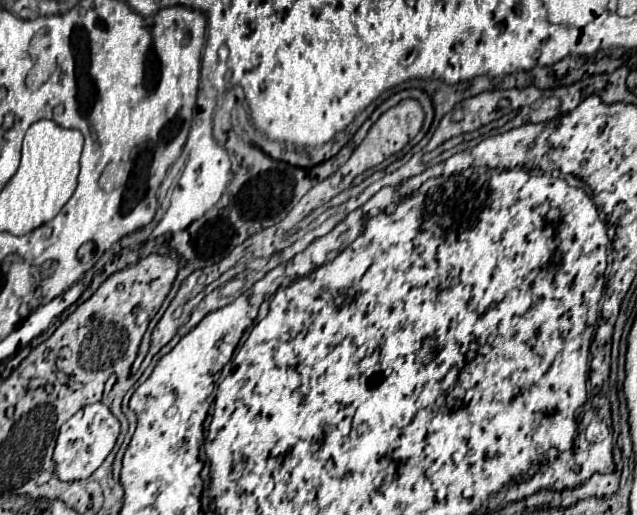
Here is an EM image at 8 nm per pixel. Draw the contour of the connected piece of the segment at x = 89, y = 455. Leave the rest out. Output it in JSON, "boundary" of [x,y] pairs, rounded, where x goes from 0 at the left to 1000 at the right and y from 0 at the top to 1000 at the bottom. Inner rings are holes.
{"boundary":[[[163,783],[135,786],[119,806],[113,806],[94,833],[91,856],[85,868],[85,899],[88,899],[88,922],[94,934],[126,934],[138,930],[170,887],[170,880],[179,872],[179,860],[188,845],[188,821],[176,806],[176,798]]]}

